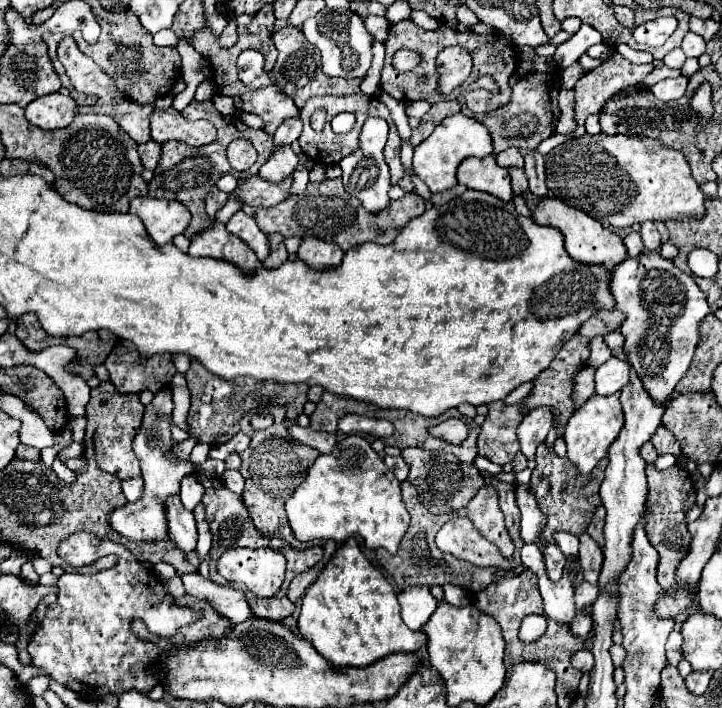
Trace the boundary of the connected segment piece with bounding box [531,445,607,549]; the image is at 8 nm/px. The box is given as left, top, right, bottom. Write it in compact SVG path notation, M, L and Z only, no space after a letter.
M541 445L537 449L535 455L537 467L533 469L533 477L531 477L531 493L537 499L537 505L541 509L543 515L547 515L545 525L541 529L541 541L539 541L539 549L543 549L545 545L557 545L553 535L557 531L567 531L573 535L581 535L593 513L595 507L601 505L601 497L599 497L599 487L601 487L601 479L603 479L603 471L607 467L607 459L601 459L601 463L597 463L597 467L591 471L591 475L581 475L573 463L569 459L561 459L555 453L549 453L545 449L545 445Z

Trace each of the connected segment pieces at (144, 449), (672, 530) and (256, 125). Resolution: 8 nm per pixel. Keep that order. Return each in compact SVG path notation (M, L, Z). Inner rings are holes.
M163 387L159 393L155 393L155 399L151 405L145 407L145 419L141 423L141 431L137 433L133 441L133 451L137 453L141 467L143 467L143 481L145 481L145 491L143 497L135 503L127 503L125 507L119 507L109 515L111 527L131 539L131 541L161 541L167 537L167 507L165 501L169 497L179 495L179 483L187 473L204 473L208 477L220 477L225 470L225 462L217 459L208 458L204 463L196 465L194 463L169 463L165 459L165 451L171 447L171 431L169 431L169 415L173 411L173 399L169 387ZM153 417L157 421L153 421ZM153 435L153 437L147 437Z
M653 463L647 465L647 481L649 481L649 519L645 525L645 533L651 541L651 545L659 553L659 567L657 567L657 579L663 589L673 585L673 571L679 563L679 559L685 557L685 551L689 551L689 531L685 525L685 511L689 511L695 503L695 487L685 469L679 465L673 465L665 471L655 469Z
M240 112L239 119L242 121L246 126L253 128L253 129L263 129L264 122L261 118L255 114L247 113L247 112Z

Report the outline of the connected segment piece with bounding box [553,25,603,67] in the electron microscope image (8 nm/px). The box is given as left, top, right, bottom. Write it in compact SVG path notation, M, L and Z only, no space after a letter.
M581 25L581 29L567 39L565 43L561 43L553 55L553 59L561 65L561 67L569 67L571 63L575 63L591 45L601 43L601 33L591 29L589 25Z

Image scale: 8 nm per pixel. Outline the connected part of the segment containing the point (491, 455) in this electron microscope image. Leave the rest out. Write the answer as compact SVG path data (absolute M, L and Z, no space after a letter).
M503 401L489 403L489 415L481 425L481 433L477 439L479 455L487 457L497 465L511 463L515 453L519 451L517 443L517 427L523 419L521 405L505 405Z

